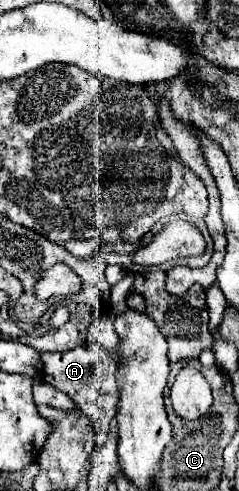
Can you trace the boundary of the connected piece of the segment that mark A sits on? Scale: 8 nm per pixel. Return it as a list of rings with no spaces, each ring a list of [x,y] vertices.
[[[79,345],[73,351],[63,353],[43,353],[43,369],[41,369],[41,381],[51,383],[59,391],[63,391],[83,413],[89,415],[91,425],[97,435],[97,447],[101,447],[111,429],[111,419],[117,413],[117,383],[115,373],[117,365],[113,365],[113,353],[115,351],[101,351],[99,345]]]

